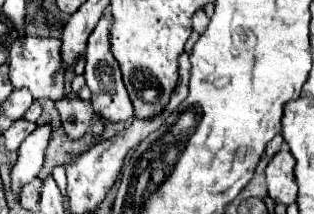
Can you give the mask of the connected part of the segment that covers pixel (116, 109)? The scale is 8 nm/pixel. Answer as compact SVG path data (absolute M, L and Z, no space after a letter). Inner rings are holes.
M104 16L96 28L92 30L88 44L86 44L86 70L84 70L84 78L86 78L86 86L92 92L90 104L94 110L94 116L98 116L104 122L126 122L130 118L134 118L134 108L130 102L130 96L126 92L126 86L122 82L122 74L120 74L120 66L116 66L116 60L112 58L112 52L108 50L108 22L112 22L110 16Z

